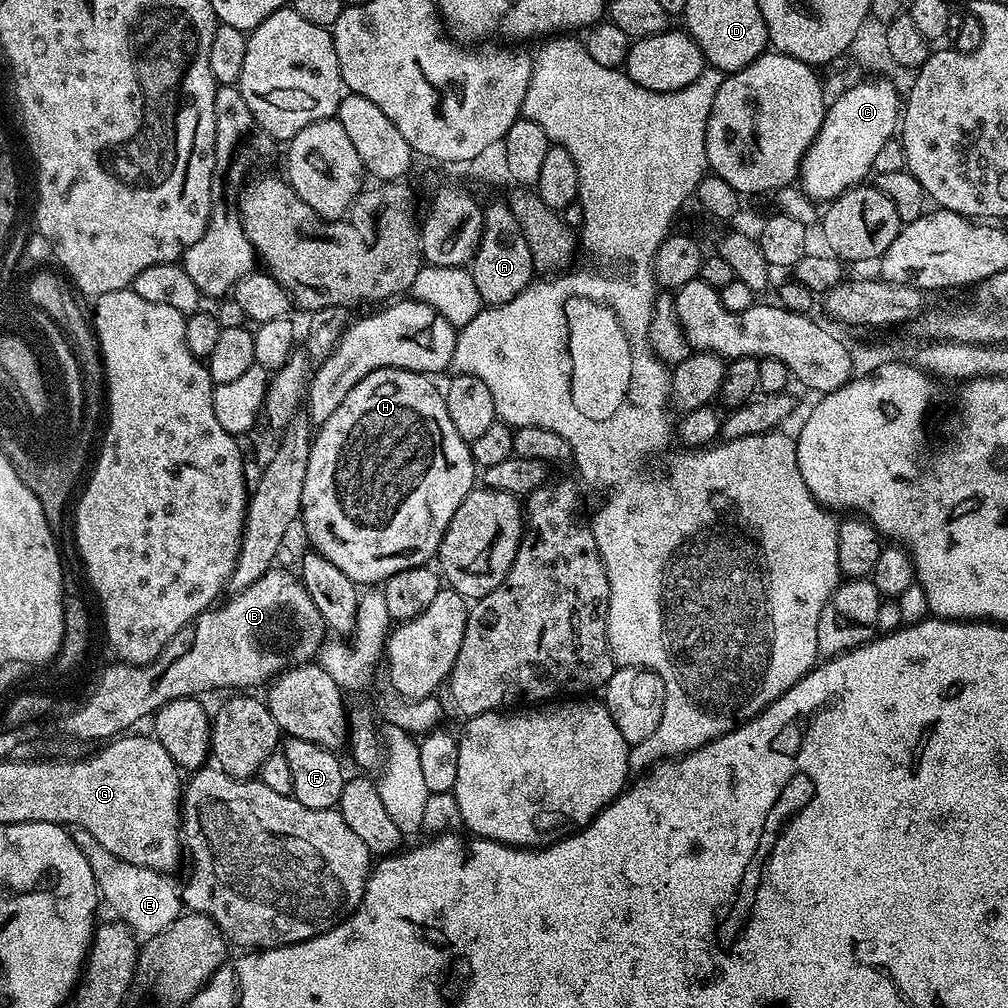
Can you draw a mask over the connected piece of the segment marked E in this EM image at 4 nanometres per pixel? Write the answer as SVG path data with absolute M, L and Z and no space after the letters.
M73 825L71 827L74 844L81 851L82 856L90 865L94 874L97 893L101 899L119 915L123 923L132 929L133 933L149 938L160 932L165 932L173 921L182 914L183 901L181 889L170 880L165 873L152 868L138 867L137 864L126 862L111 854L94 834Z

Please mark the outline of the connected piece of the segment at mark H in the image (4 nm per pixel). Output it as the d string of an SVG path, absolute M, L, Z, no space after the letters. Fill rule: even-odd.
M383 368L374 370L358 382L342 398L342 406L330 414L330 418L324 420L320 425L320 433L315 433L310 450L310 462L306 462L306 482L302 482L302 502L300 503L299 519L304 520L304 532L308 535L311 547L322 558L334 562L346 578L350 578L358 586L376 586L381 582L389 580L398 570L410 570L411 568L422 568L429 563L428 560L440 551L440 543L446 534L446 526L450 526L450 518L454 518L454 510L462 506L462 498L470 494L478 480L478 469L472 461L472 450L469 441L454 430L454 422L450 422L450 412L446 410L446 402L441 389L431 384L429 377L423 372L411 372L405 368Z

